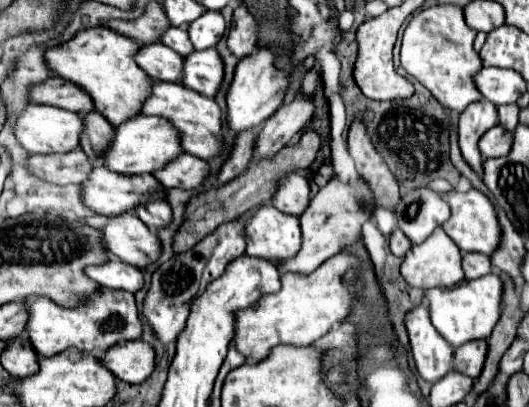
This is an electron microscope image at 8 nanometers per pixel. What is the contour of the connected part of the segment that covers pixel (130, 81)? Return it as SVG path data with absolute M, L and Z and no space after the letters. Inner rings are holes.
M95 26L81 30L69 42L45 48L45 64L51 74L83 88L91 96L95 110L115 126L139 114L139 104L143 104L147 88L151 88L149 76L139 70L135 60L131 60L131 56L135 56L135 48L139 48L137 42L105 30L103 26Z

